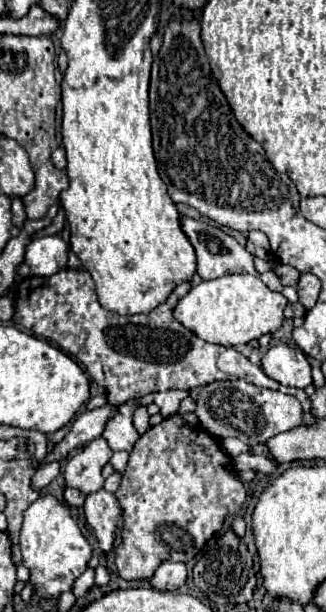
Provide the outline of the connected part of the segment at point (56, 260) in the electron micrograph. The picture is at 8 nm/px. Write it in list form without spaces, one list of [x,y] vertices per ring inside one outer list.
[[[59,235],[33,239],[25,249],[25,263],[33,275],[51,277],[67,267],[67,243]]]

